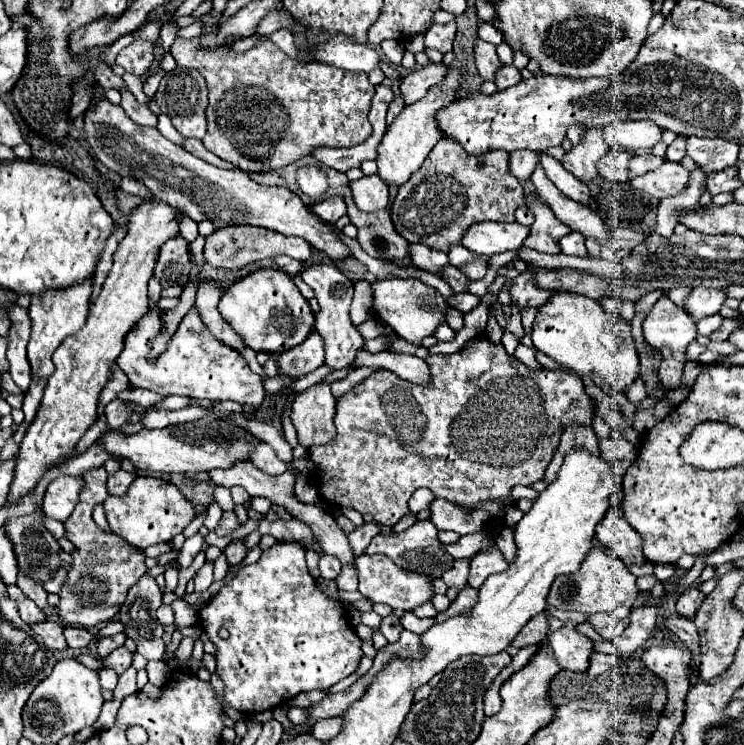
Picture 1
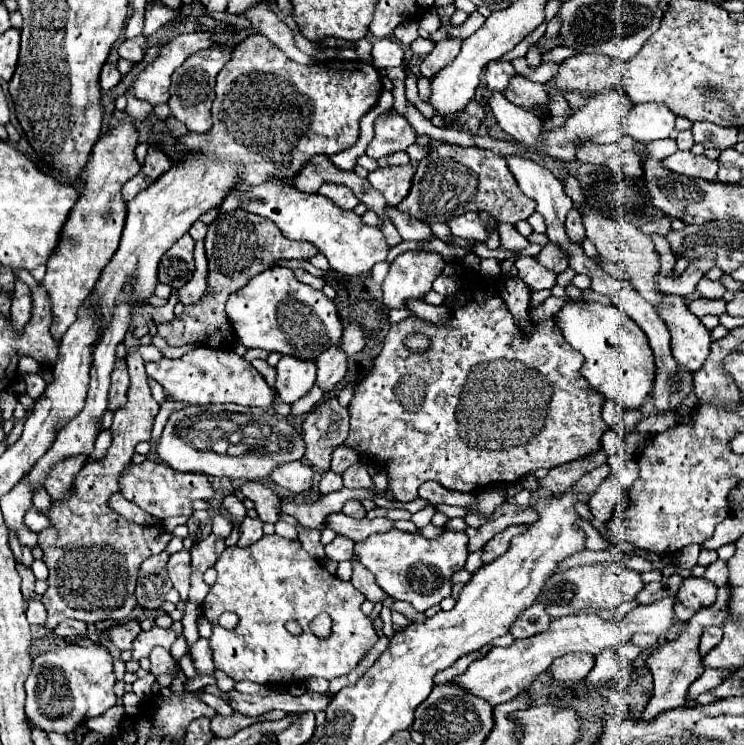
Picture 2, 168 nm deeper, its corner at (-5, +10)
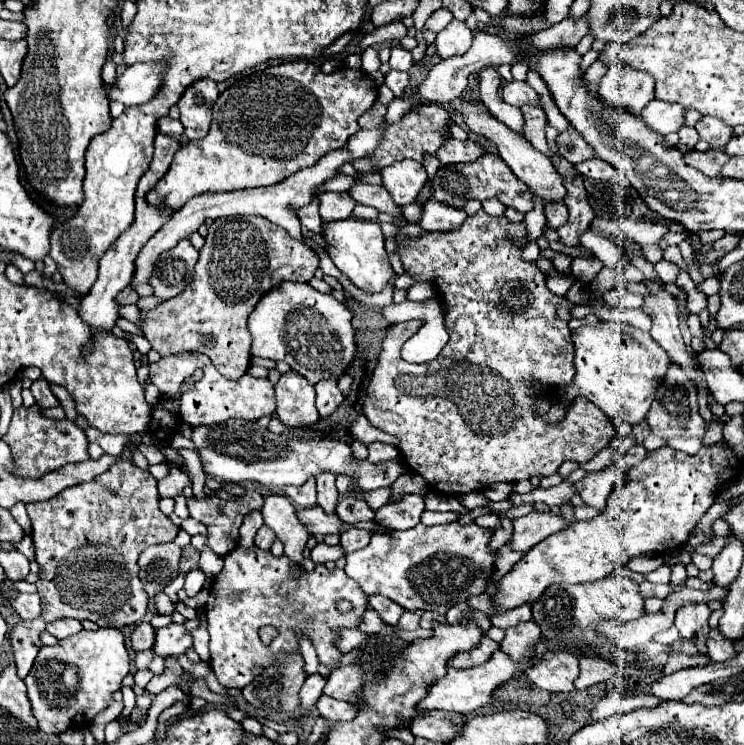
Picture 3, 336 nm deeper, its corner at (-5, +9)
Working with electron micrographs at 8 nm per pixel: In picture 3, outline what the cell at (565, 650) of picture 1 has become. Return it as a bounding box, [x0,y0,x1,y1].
[526,652,580,692]

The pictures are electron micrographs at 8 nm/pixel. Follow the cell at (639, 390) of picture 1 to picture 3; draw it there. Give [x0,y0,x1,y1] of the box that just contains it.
[610,434,636,456]

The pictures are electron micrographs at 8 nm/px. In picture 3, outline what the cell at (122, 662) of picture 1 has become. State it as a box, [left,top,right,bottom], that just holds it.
[150,624,192,656]

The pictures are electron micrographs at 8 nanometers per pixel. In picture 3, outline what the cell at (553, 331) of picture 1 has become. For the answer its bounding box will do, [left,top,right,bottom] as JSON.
[570,320,666,426]

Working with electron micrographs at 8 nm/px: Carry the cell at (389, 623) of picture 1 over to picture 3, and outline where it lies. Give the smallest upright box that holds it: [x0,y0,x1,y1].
[398,610,422,630]

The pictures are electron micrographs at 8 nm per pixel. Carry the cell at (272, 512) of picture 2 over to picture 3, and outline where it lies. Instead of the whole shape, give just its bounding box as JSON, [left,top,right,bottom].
[262,494,308,562]

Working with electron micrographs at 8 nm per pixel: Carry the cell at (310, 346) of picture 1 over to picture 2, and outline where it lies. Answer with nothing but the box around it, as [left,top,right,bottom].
[276,357,316,405]

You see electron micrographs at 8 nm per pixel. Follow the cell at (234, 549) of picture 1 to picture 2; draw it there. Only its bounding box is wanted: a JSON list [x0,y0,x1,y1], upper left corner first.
[238,517,264,547]

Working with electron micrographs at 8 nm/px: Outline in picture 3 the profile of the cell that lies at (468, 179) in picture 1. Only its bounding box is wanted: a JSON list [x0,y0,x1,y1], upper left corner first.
[428,154,534,214]

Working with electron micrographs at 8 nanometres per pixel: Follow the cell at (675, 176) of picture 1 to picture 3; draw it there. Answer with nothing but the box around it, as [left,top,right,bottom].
[684,150,728,176]

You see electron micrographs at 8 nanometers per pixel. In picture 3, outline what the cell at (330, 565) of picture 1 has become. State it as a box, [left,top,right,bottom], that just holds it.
[340,528,372,554]

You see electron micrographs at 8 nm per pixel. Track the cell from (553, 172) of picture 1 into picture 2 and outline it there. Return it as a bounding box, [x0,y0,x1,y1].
[488,93,542,145]

